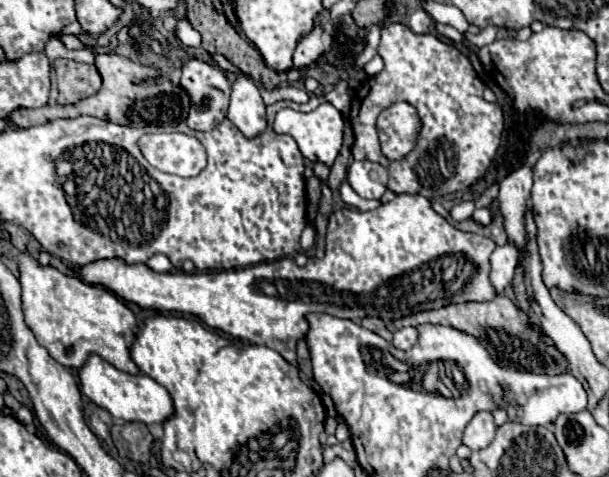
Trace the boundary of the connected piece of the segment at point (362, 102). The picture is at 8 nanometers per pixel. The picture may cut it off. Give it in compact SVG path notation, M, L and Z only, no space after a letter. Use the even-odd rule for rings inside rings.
M390 23L382 29L378 53L384 59L384 69L370 77L352 101L350 123L354 129L354 159L380 163L388 171L388 189L394 193L420 193L428 199L438 199L466 191L488 171L500 147L504 131L500 105L484 99L486 85L478 79L468 57L456 47L442 43L438 37L418 35L402 23ZM396 101L408 101L418 107L422 129L416 149L392 165L380 153L376 117Z

